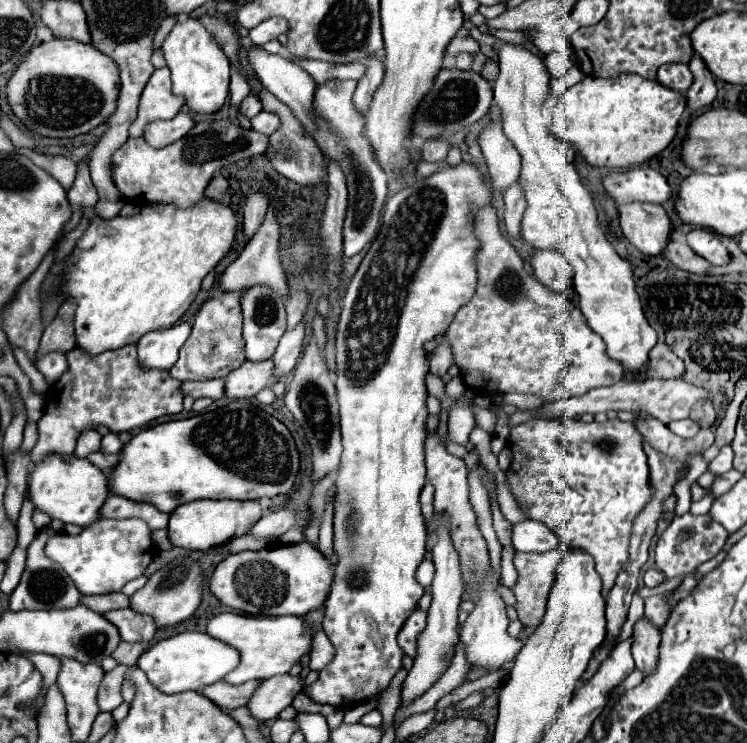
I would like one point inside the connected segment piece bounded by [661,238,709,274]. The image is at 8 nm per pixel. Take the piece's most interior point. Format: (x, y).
(678, 253)

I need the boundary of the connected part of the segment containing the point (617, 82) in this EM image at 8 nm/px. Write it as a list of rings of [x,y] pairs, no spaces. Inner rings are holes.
[[[625,72],[615,78],[585,76],[555,102],[551,134],[575,144],[591,166],[627,170],[653,158],[673,140],[685,106],[685,94],[659,84],[659,80]]]

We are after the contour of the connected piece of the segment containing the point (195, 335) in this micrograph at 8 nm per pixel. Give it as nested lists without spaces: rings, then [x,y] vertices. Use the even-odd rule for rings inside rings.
[[[243,290],[239,292],[221,292],[215,298],[209,298],[201,310],[195,316],[193,332],[183,344],[179,352],[179,360],[169,370],[173,378],[187,382],[187,380],[211,380],[211,378],[225,378],[229,372],[239,368],[245,360],[243,350],[243,338],[241,338],[241,324],[243,314],[239,308],[239,296],[243,296]]]

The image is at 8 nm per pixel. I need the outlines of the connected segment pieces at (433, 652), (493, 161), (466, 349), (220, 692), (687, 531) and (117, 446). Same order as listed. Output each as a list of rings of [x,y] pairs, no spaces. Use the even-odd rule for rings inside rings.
[[[441,514],[433,516],[433,526],[435,526],[435,536],[437,542],[431,550],[433,562],[435,562],[435,580],[431,586],[433,594],[433,604],[427,612],[427,626],[417,638],[417,656],[413,662],[413,668],[409,670],[403,688],[401,688],[401,706],[413,704],[417,698],[421,698],[451,666],[455,658],[455,650],[459,644],[459,634],[457,634],[457,612],[461,604],[461,592],[463,592],[463,582],[461,582],[461,568],[459,568],[459,556],[451,544],[449,530],[447,530],[447,520]]]
[[[489,122],[479,134],[479,146],[483,150],[489,174],[493,178],[493,186],[503,192],[511,182],[519,178],[521,172],[521,156],[517,148],[507,140],[503,132],[503,124]]]
[[[493,206],[475,212],[475,236],[481,240],[477,292],[445,332],[465,386],[477,396],[521,392],[555,402],[619,382],[623,370],[607,358],[603,338],[587,328],[575,303],[569,304],[527,274],[521,256],[497,226]]]
[[[257,680],[245,682],[241,686],[229,686],[227,682],[215,682],[207,688],[203,688],[203,694],[209,700],[213,700],[219,708],[229,710],[229,708],[237,708],[237,706],[247,704],[247,700],[251,698],[251,692],[255,692],[255,686],[259,686],[259,684],[261,682],[257,682]]]
[[[689,512],[683,516],[675,516],[655,546],[657,568],[667,578],[693,574],[697,570],[697,566],[711,560],[717,552],[723,550],[727,538],[729,538],[729,532],[721,524],[715,524],[715,520],[711,520],[711,516],[705,516],[705,520],[699,520],[699,516],[693,516]]]
[[[109,432],[109,434],[105,434],[103,436],[103,440],[101,440],[101,450],[105,452],[105,454],[119,454],[121,452],[121,440],[119,440],[119,436],[115,434],[115,432]]]

